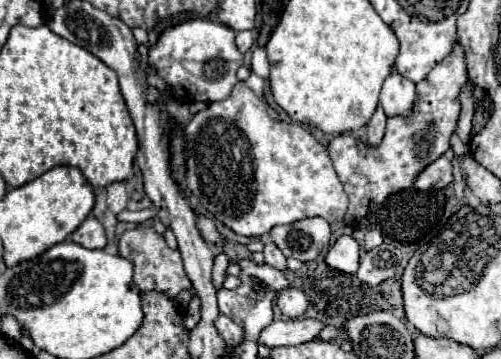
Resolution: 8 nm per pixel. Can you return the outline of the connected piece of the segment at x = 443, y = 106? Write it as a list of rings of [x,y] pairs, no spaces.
[[[454,42],[452,52],[424,78],[418,88],[410,116],[392,116],[388,118],[388,130],[378,146],[364,144],[350,134],[334,136],[328,144],[328,154],[334,162],[338,178],[344,186],[344,192],[350,198],[350,206],[342,222],[364,218],[370,214],[370,204],[382,204],[390,194],[406,190],[414,184],[416,176],[450,150],[450,138],[456,132],[460,102],[460,88],[468,82],[468,68],[464,58],[464,48],[460,42]]]

